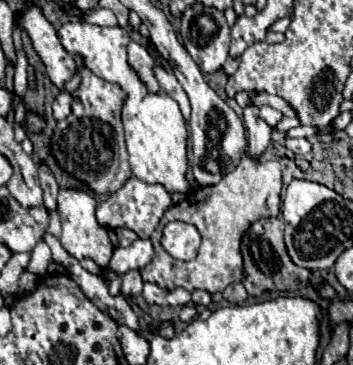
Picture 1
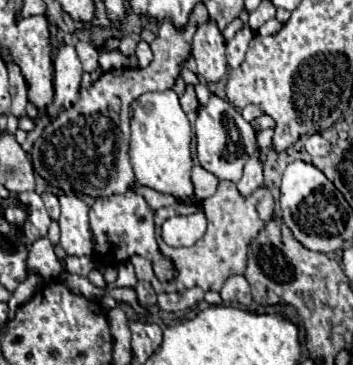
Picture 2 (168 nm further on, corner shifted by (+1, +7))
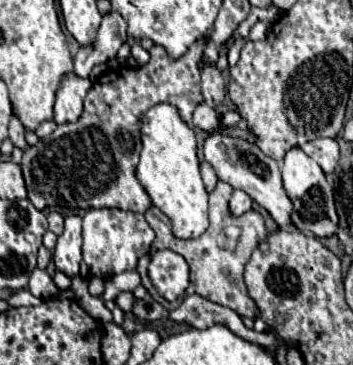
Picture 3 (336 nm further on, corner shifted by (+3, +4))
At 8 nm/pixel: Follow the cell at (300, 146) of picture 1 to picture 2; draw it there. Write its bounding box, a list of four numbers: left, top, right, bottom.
[303,133,331,155]

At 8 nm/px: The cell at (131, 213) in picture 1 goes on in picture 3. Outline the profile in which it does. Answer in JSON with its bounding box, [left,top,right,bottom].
[81,208,155,280]

